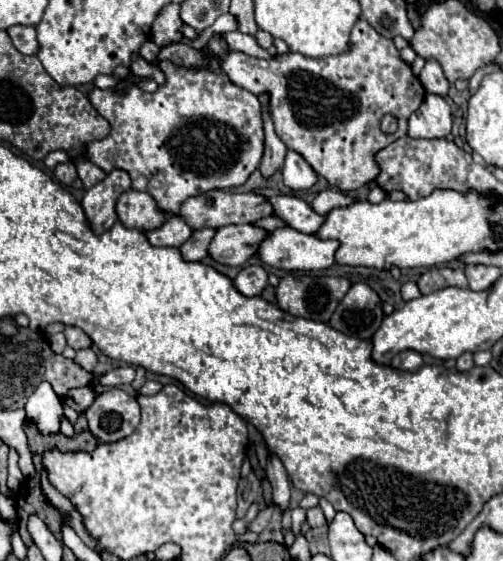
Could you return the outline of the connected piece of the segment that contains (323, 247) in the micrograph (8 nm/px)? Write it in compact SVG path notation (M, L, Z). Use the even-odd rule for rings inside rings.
M279 228L267 234L267 238L259 244L257 256L275 268L281 270L325 270L335 264L335 252L339 250L339 242L335 240L321 240L315 234L303 234L295 228Z

